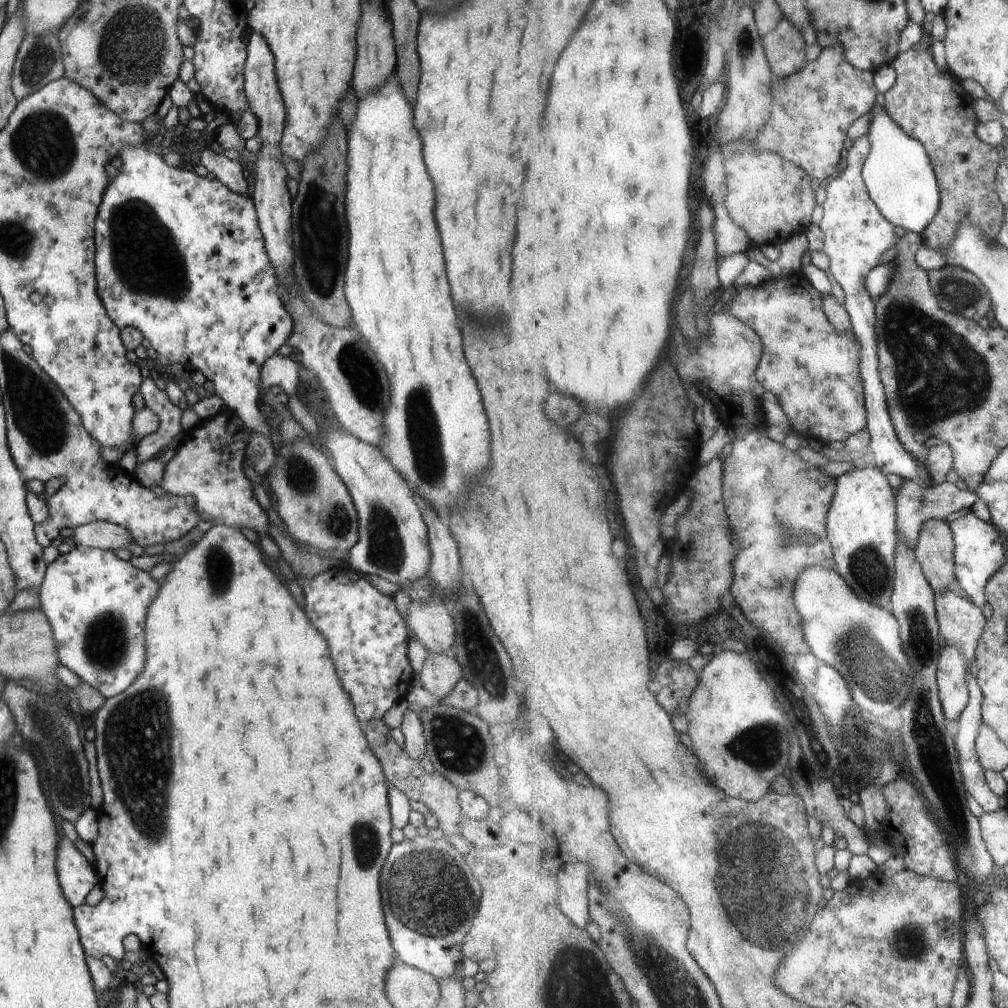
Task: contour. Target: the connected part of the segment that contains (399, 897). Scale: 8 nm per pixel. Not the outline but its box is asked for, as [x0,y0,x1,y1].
[380,834,480,980]

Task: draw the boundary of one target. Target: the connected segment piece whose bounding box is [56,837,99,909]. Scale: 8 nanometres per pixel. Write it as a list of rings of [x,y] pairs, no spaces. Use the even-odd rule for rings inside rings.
[[[60,838],[60,858],[58,858],[58,880],[68,904],[81,909],[88,892],[99,884],[95,868],[70,839]]]

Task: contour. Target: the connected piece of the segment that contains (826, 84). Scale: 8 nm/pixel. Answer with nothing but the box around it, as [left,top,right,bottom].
[760,46,877,185]

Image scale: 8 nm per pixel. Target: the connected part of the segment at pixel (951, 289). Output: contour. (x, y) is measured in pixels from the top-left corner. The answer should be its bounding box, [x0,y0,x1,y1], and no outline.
[932,265,994,320]

